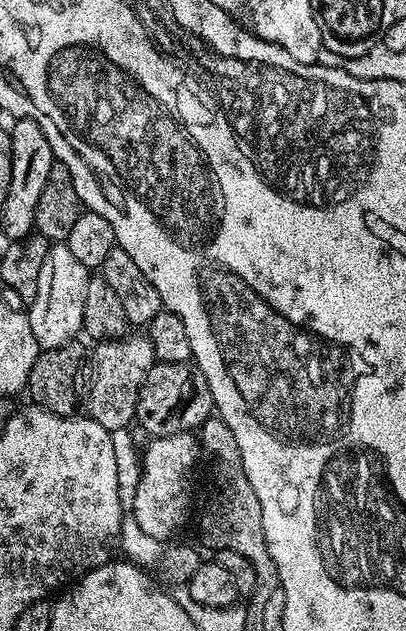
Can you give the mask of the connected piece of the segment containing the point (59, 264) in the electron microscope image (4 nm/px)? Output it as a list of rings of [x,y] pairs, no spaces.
[[[59,242],[48,247],[45,263],[41,265],[41,278],[37,278],[37,298],[33,298],[33,302],[26,309],[27,321],[40,349],[72,343],[78,337],[75,335],[80,335],[88,279],[88,268],[73,258],[66,243]]]

